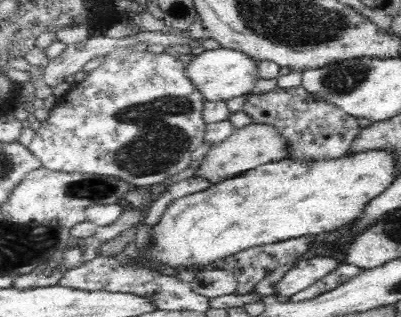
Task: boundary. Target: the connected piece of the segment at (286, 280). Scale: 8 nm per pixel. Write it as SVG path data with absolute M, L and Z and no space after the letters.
M319 254L313 258L300 260L297 266L287 271L275 285L276 292L281 295L293 296L333 272L340 264L341 260L335 254Z

